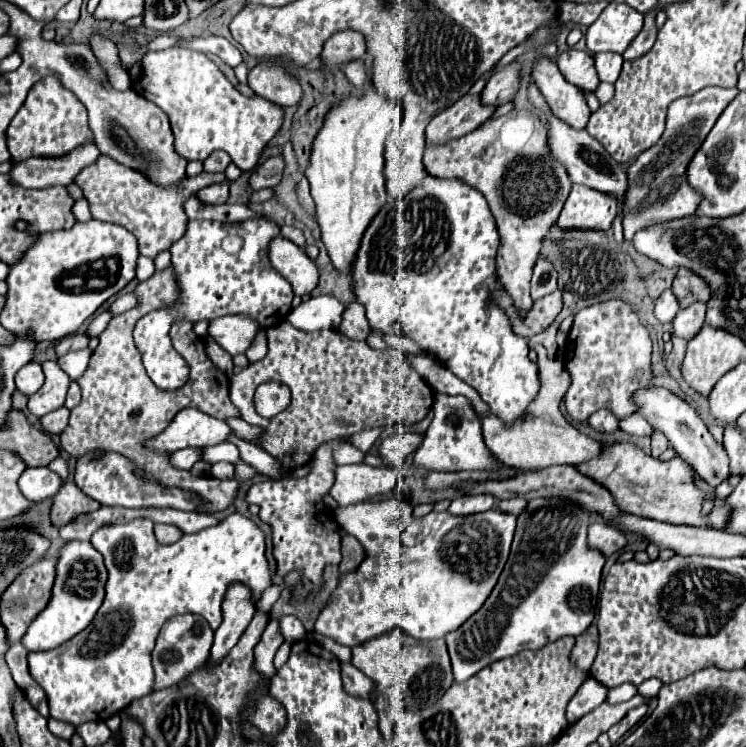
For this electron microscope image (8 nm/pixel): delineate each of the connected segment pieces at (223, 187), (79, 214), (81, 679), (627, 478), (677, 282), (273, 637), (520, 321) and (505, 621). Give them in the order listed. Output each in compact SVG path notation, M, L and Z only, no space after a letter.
M213 184L197 192L197 198L205 204L225 204L229 196L229 184Z
M81 198L81 200L75 202L75 206L73 206L73 216L75 216L77 220L81 220L81 222L91 220L91 212L89 212L89 206L87 206L85 198Z
M233 512L213 528L205 528L195 534L185 534L175 544L159 544L149 518L135 518L127 524L107 524L91 536L91 544L103 554L109 570L107 594L101 610L93 622L77 636L47 652L29 652L29 672L33 680L45 690L49 700L49 714L55 720L79 726L83 722L103 722L109 716L125 710L129 702L149 694L153 690L151 652L155 648L161 626L177 614L199 614L213 630L221 624L221 602L231 582L245 582L255 588L255 600L271 586L269 566L265 560L265 536L243 514Z
M613 444L605 446L605 458L597 458L597 462L585 462L585 466L579 466L579 472L603 484L613 494L615 504L625 512L669 524L711 526L719 530L725 528L725 502L717 496L713 512L707 518L701 518L703 494L693 486L693 478L681 458L661 462L633 444Z
M679 270L673 280L671 290L673 290L681 310L695 302L709 300L709 286L705 286L705 282L701 282L701 278L697 278L697 274L693 274L691 270Z
M271 620L259 640L259 644L255 646L255 662L253 662L253 670L257 670L269 686L269 680L275 676L275 666L273 666L273 656L277 652L277 648L281 646L283 636L279 634L279 624L277 620Z
M503 290L501 292L501 298L497 298L497 302L501 302L501 306L505 306L511 322L513 322L513 328L517 330L517 334L521 334L523 338L529 338L529 336L535 336L539 332L543 332L553 320L555 316L561 312L561 306L563 306L563 300L561 300L561 290L555 290L553 294L547 294L545 298L537 300L531 308L531 312L525 316L525 318L519 318L515 308L513 308L513 302L511 298L507 296L507 292Z
M531 500L525 512L517 520L517 530L511 546L511 556L499 576L497 586L485 600L485 604L457 630L445 636L455 682L463 682L489 666L491 662L515 656L523 650L537 650L561 636L579 636L595 618L599 600L599 580L605 558L599 550L591 550L585 542L589 526L589 514L575 502L567 500Z

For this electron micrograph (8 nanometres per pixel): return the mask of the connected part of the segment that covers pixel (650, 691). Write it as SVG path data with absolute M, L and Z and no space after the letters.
M649 678L649 680L645 680L643 684L639 684L639 694L643 694L645 698L651 698L651 696L657 696L659 690L663 686L663 682L657 678Z

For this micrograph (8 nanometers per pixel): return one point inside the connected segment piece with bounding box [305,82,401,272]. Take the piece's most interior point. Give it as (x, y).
(346, 172)

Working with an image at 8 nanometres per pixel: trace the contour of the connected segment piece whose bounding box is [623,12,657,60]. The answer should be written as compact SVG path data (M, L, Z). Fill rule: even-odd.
M649 12L645 16L645 26L641 30L641 34L631 42L631 46L623 52L623 58L625 60L637 60L641 58L643 54L647 54L653 44L655 44L655 38L657 38L657 28L655 28L655 12Z

